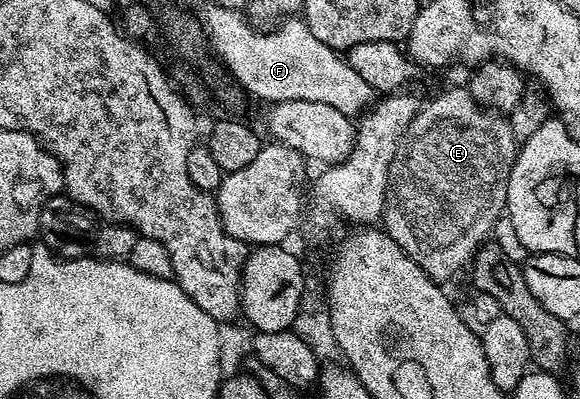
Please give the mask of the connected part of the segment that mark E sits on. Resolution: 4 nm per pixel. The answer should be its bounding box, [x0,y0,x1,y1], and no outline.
[383,86,518,282]

